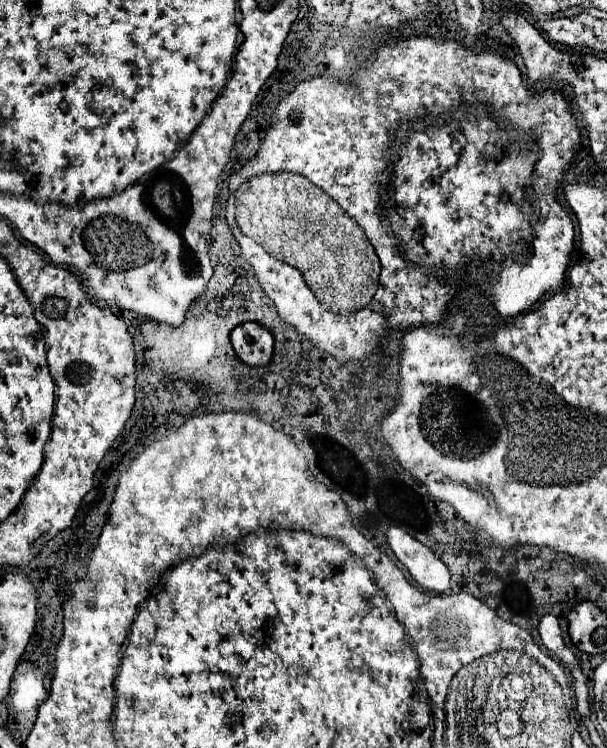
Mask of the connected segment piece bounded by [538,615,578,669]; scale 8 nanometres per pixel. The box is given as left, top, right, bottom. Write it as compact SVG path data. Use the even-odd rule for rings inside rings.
M544 615L540 619L540 625L538 625L538 631L540 631L540 637L542 637L542 643L544 647L554 655L558 657L562 663L566 663L570 669L572 667L578 667L578 659L574 657L574 653L566 647L564 639L562 639L562 631L560 631L560 623L554 615Z

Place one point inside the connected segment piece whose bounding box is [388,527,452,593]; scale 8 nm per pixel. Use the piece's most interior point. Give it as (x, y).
(429, 572)

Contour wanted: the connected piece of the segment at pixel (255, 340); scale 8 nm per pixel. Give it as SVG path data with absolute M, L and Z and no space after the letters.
M242 323L232 331L230 339L238 359L246 365L264 367L270 363L274 339L266 327L258 323Z

